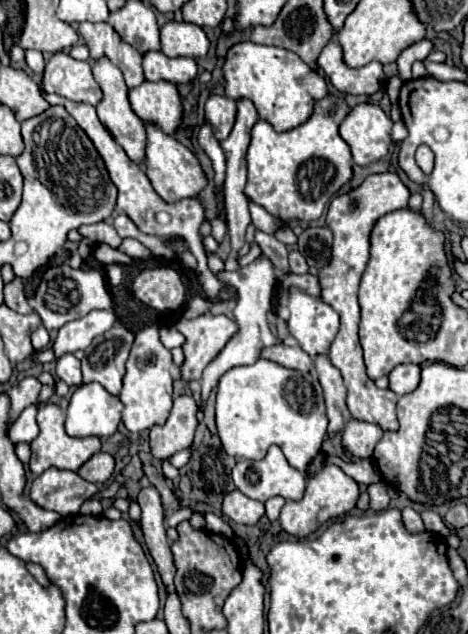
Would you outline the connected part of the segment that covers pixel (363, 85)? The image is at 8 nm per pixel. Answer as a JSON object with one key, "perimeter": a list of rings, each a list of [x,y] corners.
{"perimeter":[[[336,42],[324,46],[316,64],[342,94],[374,94],[386,80],[382,64],[378,62],[370,62],[362,68],[348,68],[342,60],[342,48]]]}

